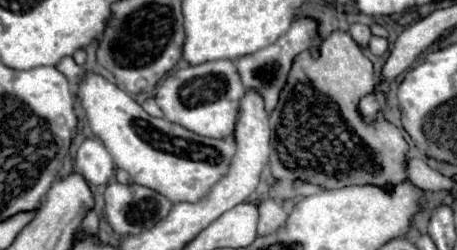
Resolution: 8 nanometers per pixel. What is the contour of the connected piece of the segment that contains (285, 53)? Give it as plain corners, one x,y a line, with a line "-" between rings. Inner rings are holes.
295,17
291,23
291,29
277,43
273,43
265,49
259,49
257,53
237,59
237,71
247,89
259,91
259,95
263,95
265,111
271,113
279,101
279,91
283,91
283,83
287,83
287,71
291,71
291,63
293,63
295,55
307,51
309,55
319,57
319,47
321,47
319,23
313,17

